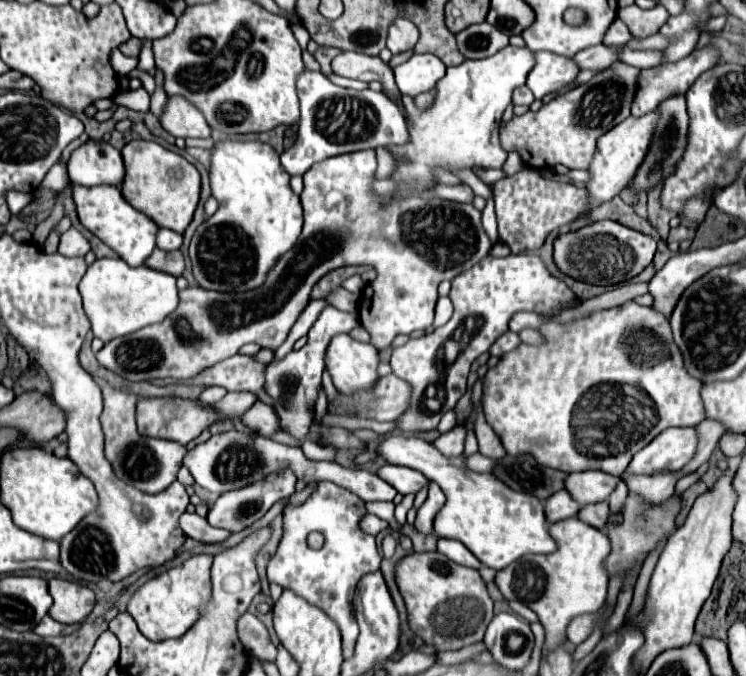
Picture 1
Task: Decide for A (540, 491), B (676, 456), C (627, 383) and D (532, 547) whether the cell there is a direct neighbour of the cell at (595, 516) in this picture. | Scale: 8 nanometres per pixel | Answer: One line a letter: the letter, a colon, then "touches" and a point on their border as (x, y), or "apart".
A: apart
B: apart
C: apart
D: apart

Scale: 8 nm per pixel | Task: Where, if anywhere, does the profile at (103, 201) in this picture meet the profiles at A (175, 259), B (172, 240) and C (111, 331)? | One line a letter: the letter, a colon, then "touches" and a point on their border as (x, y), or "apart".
A: touches (149, 256)
B: touches (156, 237)
C: touches (128, 263)

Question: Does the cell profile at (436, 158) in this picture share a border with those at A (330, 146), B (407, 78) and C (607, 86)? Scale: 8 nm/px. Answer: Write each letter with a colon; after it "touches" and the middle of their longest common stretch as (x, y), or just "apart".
A: touches (408, 132)
B: touches (442, 77)
C: touches (500, 139)

